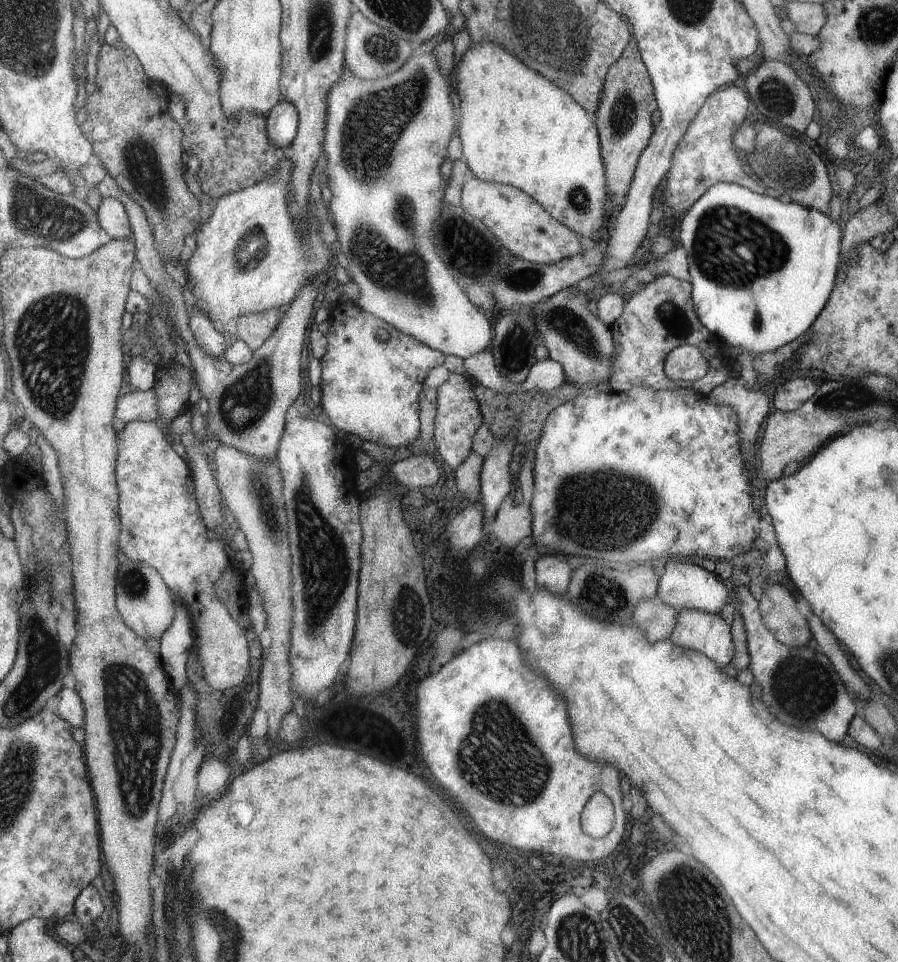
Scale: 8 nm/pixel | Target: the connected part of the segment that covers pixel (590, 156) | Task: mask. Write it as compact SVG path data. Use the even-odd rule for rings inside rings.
M496 41L473 42L459 60L459 64L455 64L453 72L456 73L456 86L461 100L458 132L463 148L462 159L475 176L483 181L512 185L523 190L528 193L528 196L535 197L556 220L563 222L568 228L573 229L577 234L579 233L580 236L590 237L590 234L594 234L598 228L602 228L602 216L604 216L607 204L607 175L606 165L603 163L599 127L595 123L595 114L588 112L566 89L560 88L560 85L548 80L548 77L542 76L542 73L536 72L525 65L518 57Z

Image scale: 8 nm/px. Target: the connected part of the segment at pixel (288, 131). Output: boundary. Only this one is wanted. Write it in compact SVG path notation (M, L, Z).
M280 100L268 112L268 128L271 139L277 146L289 147L299 128L299 111L295 104Z

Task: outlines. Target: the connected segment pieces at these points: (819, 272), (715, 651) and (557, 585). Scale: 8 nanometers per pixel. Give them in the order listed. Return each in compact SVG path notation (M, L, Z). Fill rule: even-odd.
M716 183L713 184L690 208L684 212L680 222L680 242L687 250L689 262L689 271L692 280L692 298L696 314L700 322L724 344L731 346L742 346L745 352L759 355L761 352L776 351L780 346L796 340L798 336L804 334L808 328L814 326L814 322L819 318L822 308L826 307L826 302L830 298L830 292L834 288L834 278L837 278L836 272L838 264L841 264L840 240L842 238L842 226L838 222L832 222L829 214L820 212L818 209L809 209L798 203L782 203L779 199L761 195L752 190L737 185L736 183ZM749 248L756 248L756 260Z
M682 609L677 618L669 636L675 646L696 649L720 664L721 669L733 659L733 634L730 634L730 626L721 615L700 609Z
M540 555L535 563L536 582L541 587L552 588L552 592L564 592L570 582L572 568L564 556Z

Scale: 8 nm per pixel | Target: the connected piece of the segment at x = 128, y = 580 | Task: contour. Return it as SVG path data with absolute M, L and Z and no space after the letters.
M129 558L120 567L118 594L119 609L128 626L131 626L138 636L143 639L148 636L160 639L171 628L175 617L174 594L155 568Z

